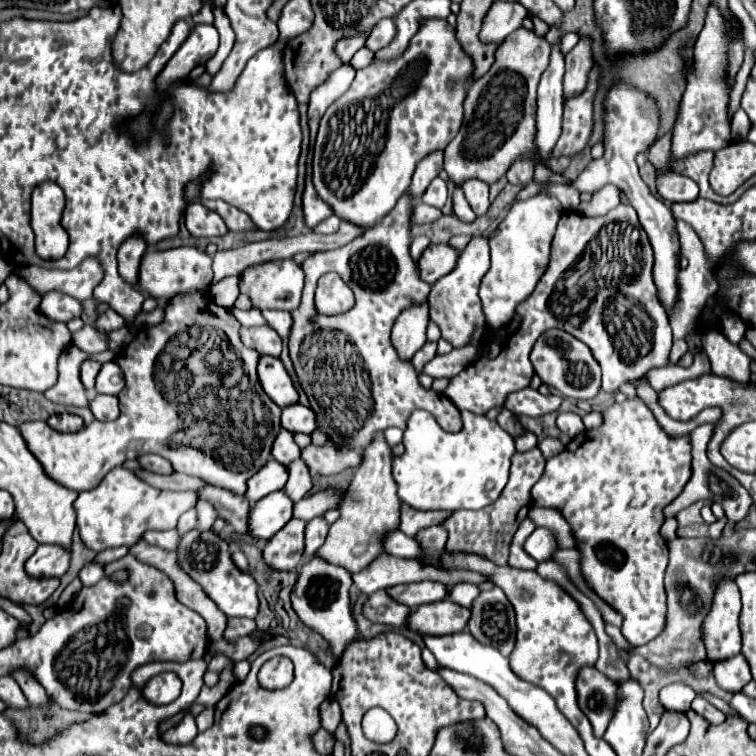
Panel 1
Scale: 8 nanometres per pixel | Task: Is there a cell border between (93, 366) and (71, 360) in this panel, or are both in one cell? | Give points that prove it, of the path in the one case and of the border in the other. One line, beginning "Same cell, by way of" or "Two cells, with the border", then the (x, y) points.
Two cells, with the border (89, 393), (80, 379), (81, 364), (85, 360), (93, 359), (102, 365)

